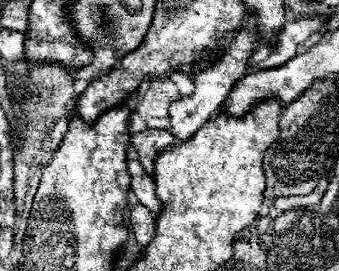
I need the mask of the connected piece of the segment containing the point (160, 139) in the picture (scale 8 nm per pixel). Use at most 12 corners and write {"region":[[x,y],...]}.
{"region":[[144,130],[130,138],[152,176],[156,156],[170,148],[168,130]]}

